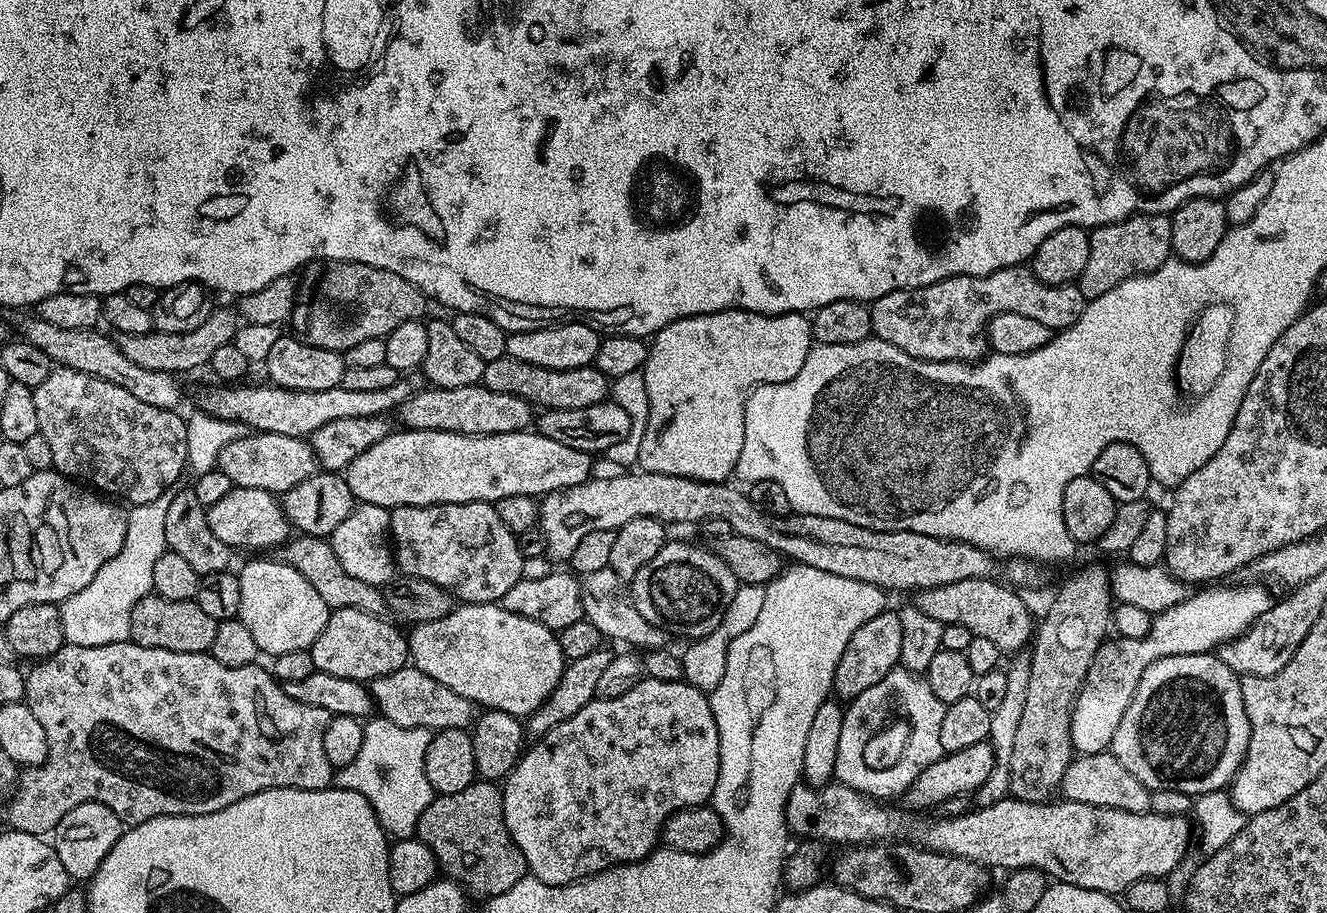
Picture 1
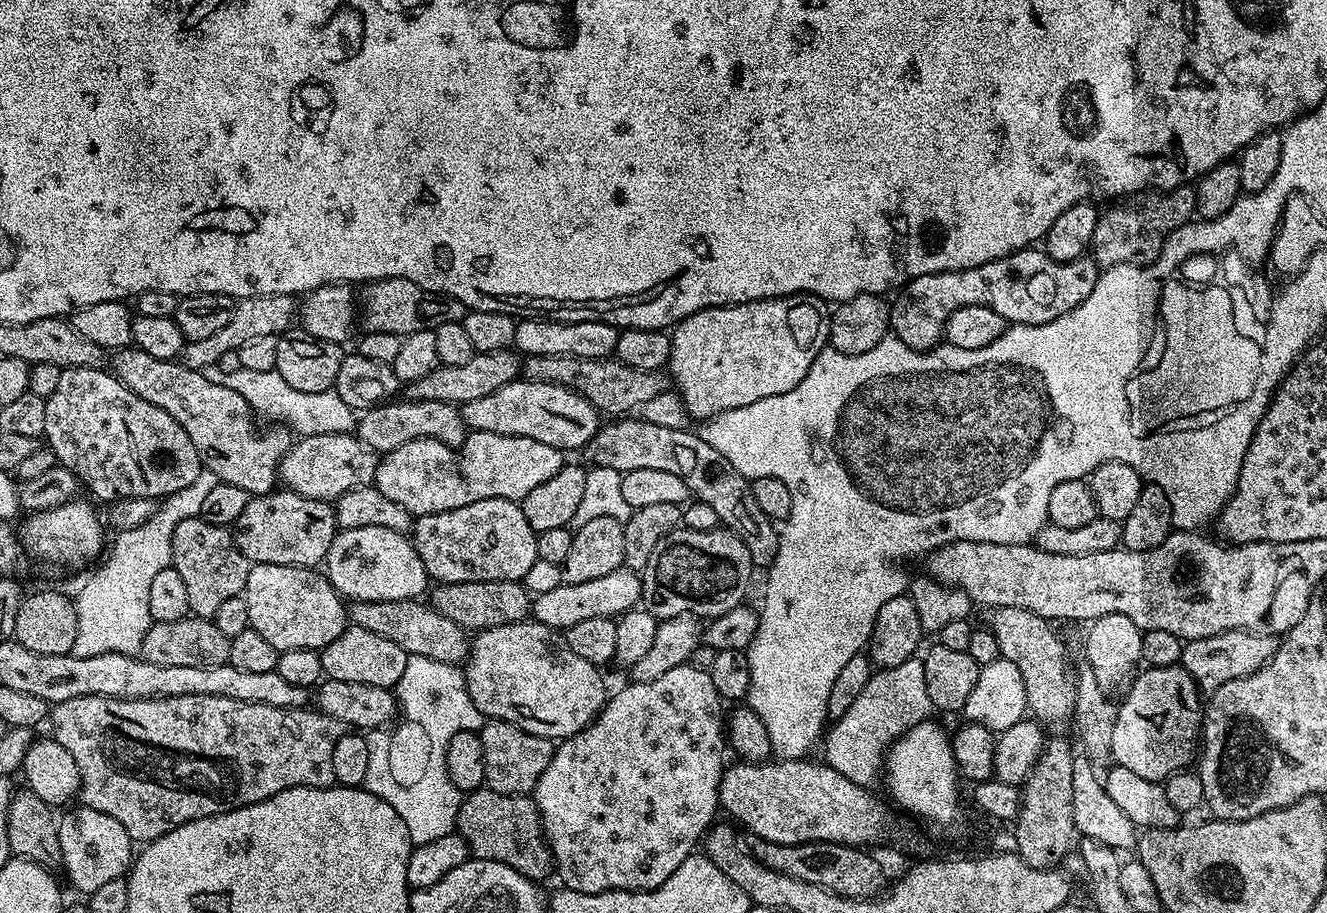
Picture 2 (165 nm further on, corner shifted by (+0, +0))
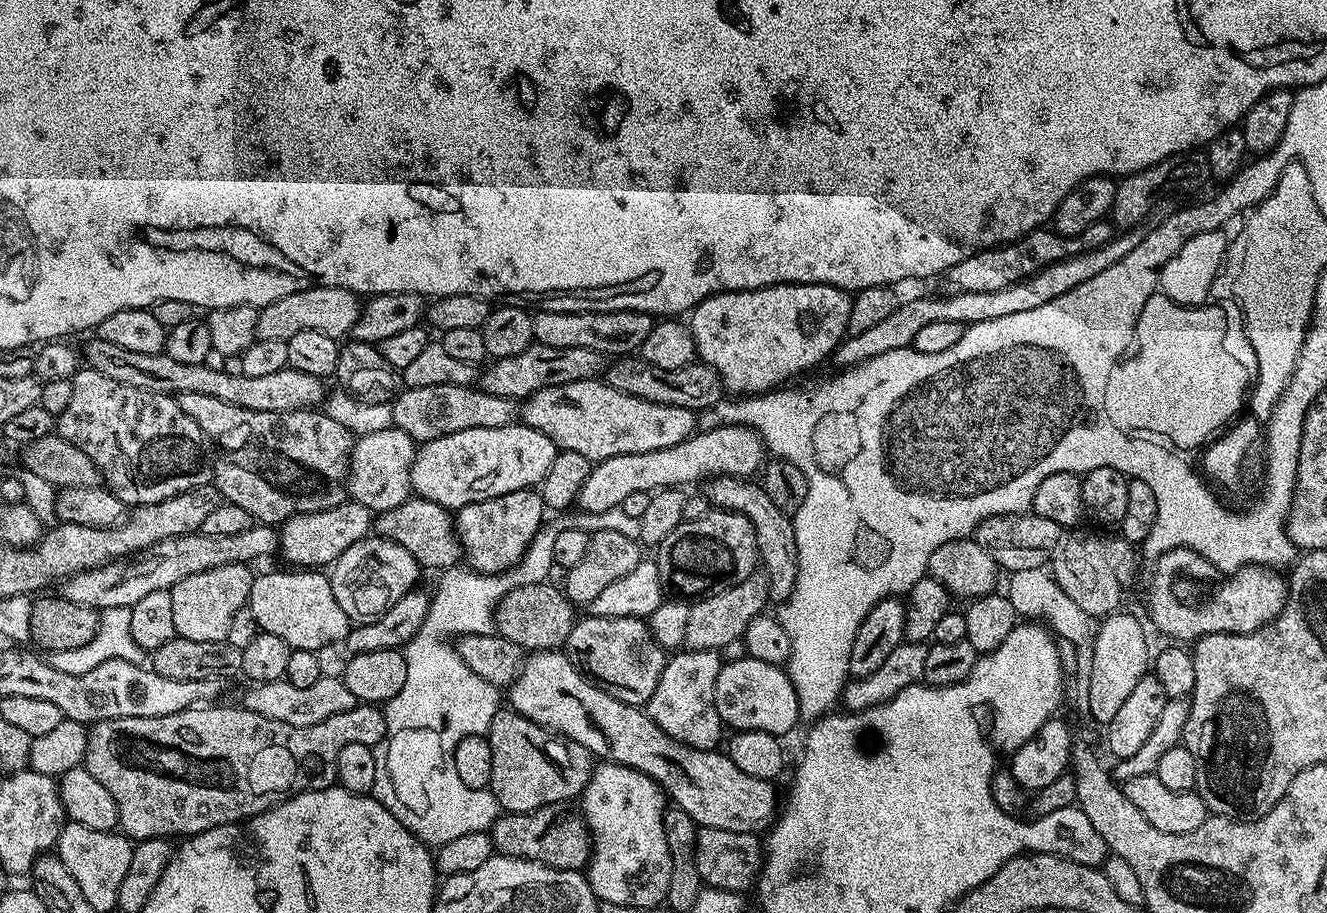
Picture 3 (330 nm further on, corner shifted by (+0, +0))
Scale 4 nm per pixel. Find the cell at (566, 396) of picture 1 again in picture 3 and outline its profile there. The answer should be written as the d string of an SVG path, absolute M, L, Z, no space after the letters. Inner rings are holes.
M636 354L613 359L606 368L606 383L622 394L630 394L646 402L658 402L662 406L682 406L697 414L703 413L703 408L715 409L726 396L719 374L706 363L682 366L682 370L658 370L658 366L650 366L650 362Z

